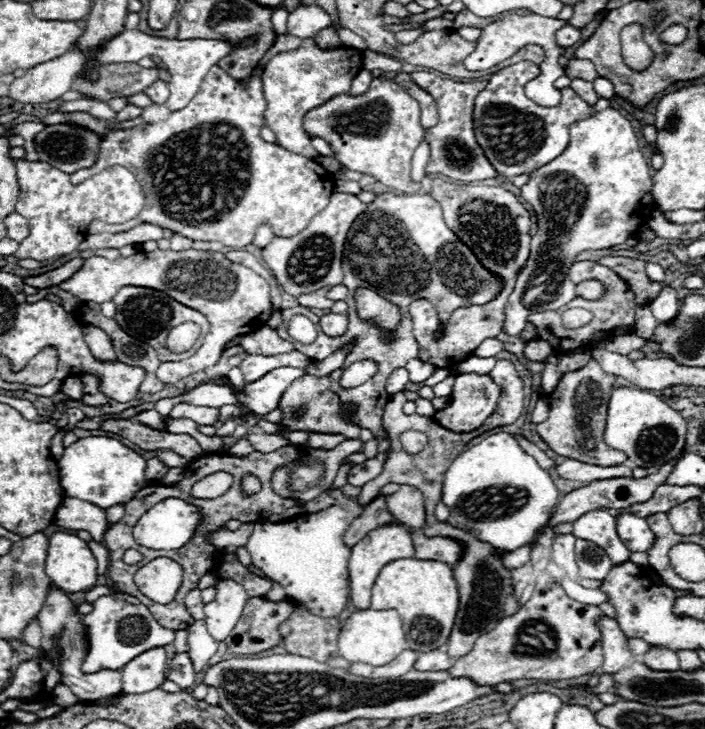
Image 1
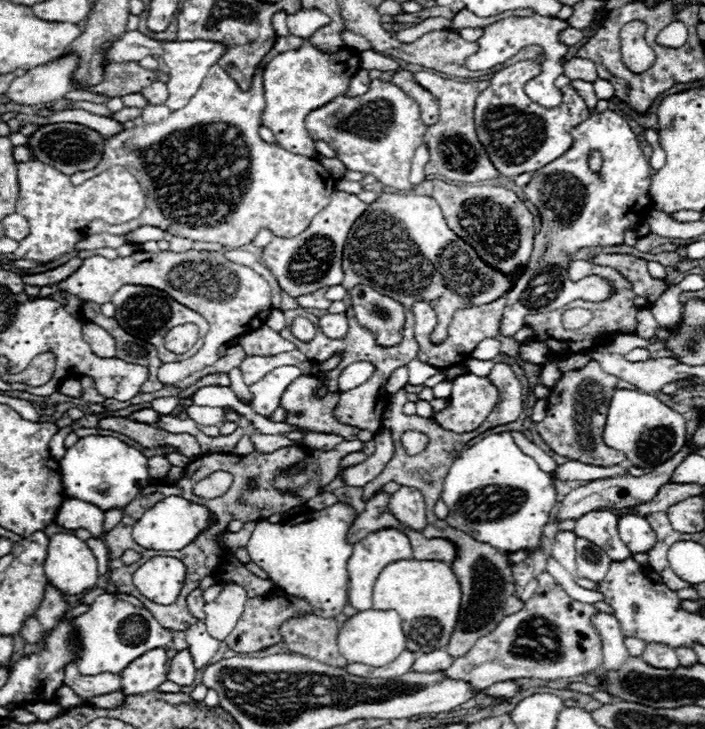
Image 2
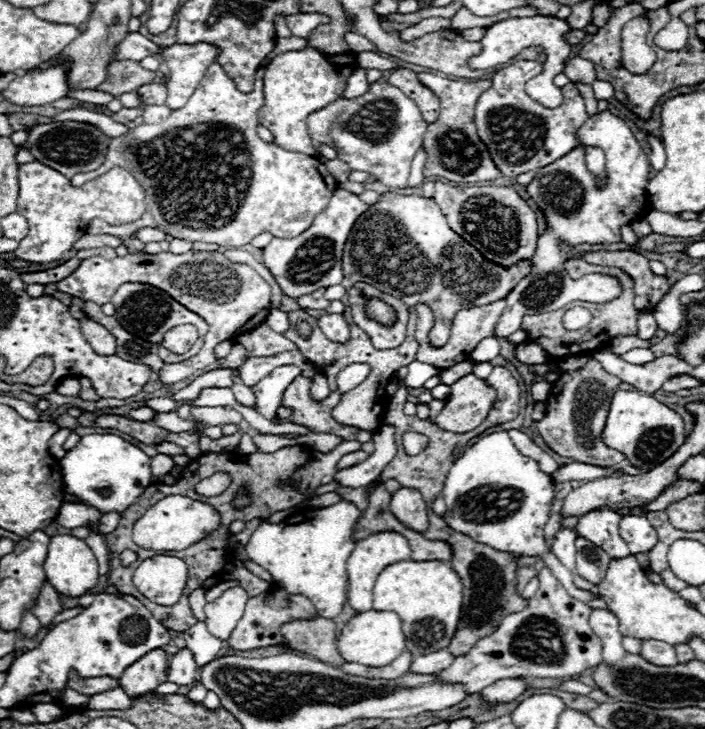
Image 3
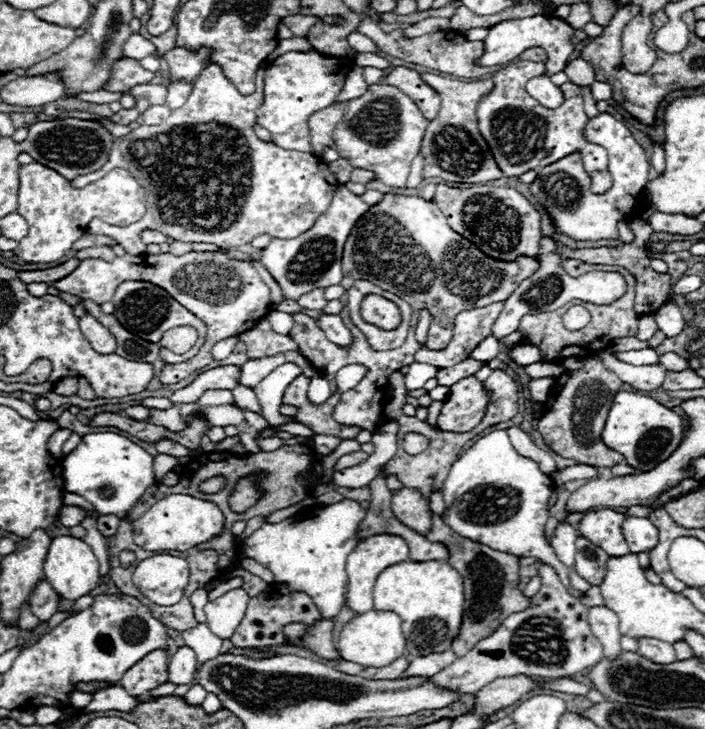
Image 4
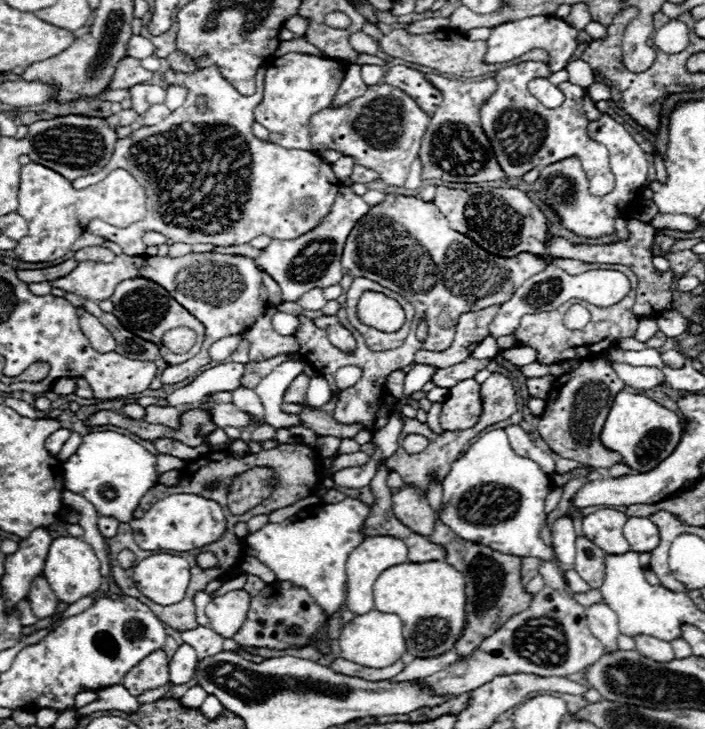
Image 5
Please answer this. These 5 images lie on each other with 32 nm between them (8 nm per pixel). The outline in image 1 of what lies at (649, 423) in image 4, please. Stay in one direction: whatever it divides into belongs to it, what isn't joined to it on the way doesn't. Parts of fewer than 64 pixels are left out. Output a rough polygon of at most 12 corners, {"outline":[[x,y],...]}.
{"outline":[[614,388],[604,440],[640,468],[686,444],[686,420],[660,396]]}

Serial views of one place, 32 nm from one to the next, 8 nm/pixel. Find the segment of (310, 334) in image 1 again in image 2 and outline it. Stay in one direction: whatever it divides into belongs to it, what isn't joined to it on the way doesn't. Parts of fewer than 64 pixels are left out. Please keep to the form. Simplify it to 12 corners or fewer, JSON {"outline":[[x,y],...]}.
{"outline":[[302,316],[294,318],[290,330],[302,342],[316,334],[314,324]]}

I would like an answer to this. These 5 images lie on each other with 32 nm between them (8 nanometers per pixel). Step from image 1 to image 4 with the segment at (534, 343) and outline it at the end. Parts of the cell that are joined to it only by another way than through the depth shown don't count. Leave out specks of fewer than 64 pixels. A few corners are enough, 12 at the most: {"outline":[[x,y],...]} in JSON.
{"outline":[[532,344],[512,348],[510,358],[522,366],[542,362]]}

